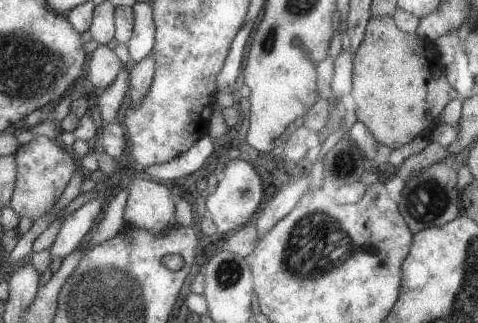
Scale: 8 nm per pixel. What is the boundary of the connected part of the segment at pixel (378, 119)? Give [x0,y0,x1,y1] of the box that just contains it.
[352,17,458,149]

